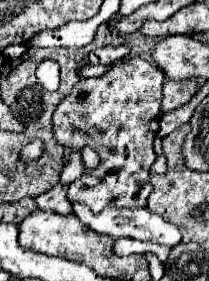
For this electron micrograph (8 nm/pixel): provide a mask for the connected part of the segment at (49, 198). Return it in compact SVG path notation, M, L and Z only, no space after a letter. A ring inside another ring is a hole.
M56 184L52 190L40 194L40 196L36 198L38 208L40 208L40 210L58 212L58 214L74 214L74 212L70 210L72 204L66 200L66 188L68 188L68 186L60 186L60 184Z

